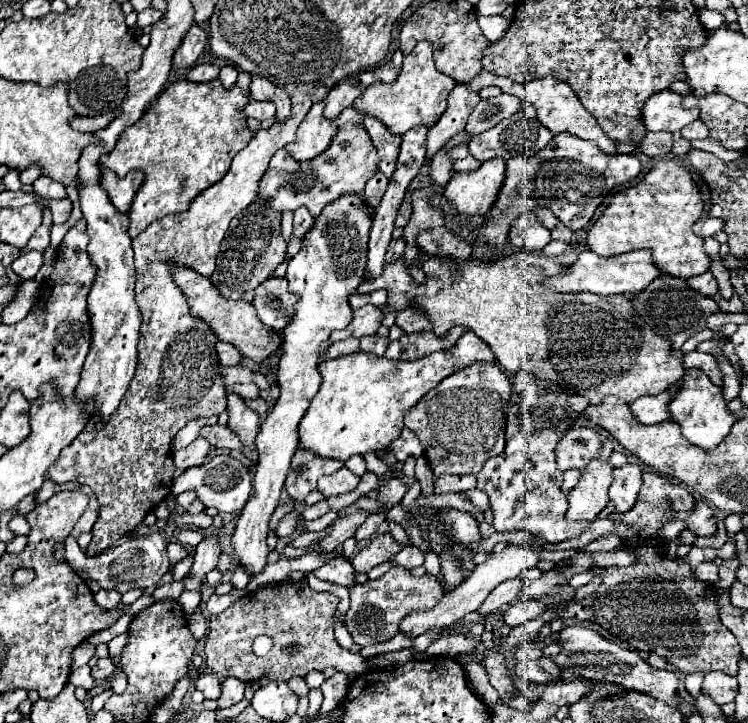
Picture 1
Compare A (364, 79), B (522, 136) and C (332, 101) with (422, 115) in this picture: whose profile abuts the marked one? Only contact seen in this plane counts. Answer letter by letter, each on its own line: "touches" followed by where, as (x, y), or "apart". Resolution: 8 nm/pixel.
A: touches (389, 82)
B: apart
C: touches (358, 97)

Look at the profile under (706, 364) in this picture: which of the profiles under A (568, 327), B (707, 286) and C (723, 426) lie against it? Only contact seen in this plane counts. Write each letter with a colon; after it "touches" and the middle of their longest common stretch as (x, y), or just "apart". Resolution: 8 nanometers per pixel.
A: touches (682, 364)
B: apart
C: touches (706, 375)

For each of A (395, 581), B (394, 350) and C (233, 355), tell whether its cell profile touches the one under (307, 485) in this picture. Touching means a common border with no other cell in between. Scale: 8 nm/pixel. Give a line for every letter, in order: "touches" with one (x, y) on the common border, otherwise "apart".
A: apart
B: apart
C: apart

